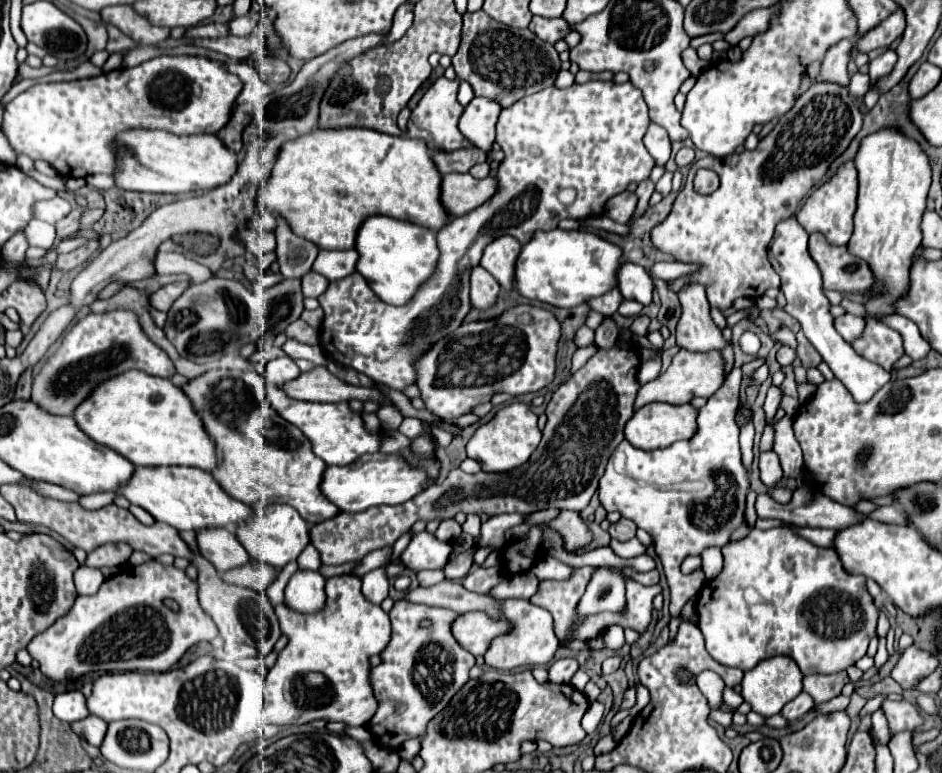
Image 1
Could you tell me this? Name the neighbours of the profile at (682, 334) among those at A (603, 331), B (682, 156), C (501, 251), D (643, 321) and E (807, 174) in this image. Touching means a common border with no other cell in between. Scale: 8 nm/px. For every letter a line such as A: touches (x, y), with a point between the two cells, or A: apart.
A: apart
B: apart
C: apart
D: apart
E: touches (690, 281)

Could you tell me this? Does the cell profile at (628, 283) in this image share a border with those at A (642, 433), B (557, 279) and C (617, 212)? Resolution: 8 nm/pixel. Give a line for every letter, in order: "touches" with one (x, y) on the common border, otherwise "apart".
A: apart
B: touches (619, 272)
C: apart

